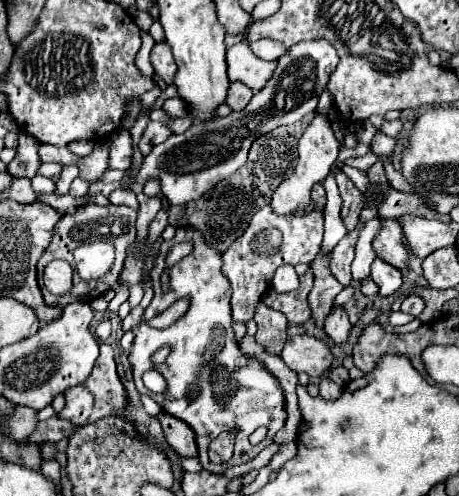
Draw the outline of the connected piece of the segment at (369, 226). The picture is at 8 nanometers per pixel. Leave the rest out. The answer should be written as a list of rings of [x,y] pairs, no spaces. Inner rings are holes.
[[[371,219],[363,225],[363,229],[359,231],[357,243],[355,243],[355,259],[351,265],[353,271],[353,281],[363,281],[365,277],[369,277],[369,269],[371,269],[371,261],[375,261],[375,251],[371,249],[371,237],[375,237],[375,233],[379,231],[379,219]]]

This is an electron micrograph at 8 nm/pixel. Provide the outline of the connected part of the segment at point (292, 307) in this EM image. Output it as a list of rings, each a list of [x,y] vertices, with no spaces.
[[[307,271],[305,275],[299,277],[299,287],[295,291],[277,293],[271,289],[261,297],[261,301],[271,309],[281,311],[289,323],[307,323],[311,319],[311,309],[307,305],[311,285],[313,285],[313,273]]]

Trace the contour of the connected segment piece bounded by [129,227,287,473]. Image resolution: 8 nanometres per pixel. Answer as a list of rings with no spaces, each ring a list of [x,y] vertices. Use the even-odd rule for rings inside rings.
[[[185,227],[183,231],[177,231],[171,241],[165,241],[161,245],[159,257],[155,261],[155,269],[151,271],[151,279],[153,279],[155,297],[151,305],[145,309],[145,315],[143,315],[145,323],[133,329],[135,343],[129,357],[137,389],[141,393],[147,393],[153,401],[157,401],[165,413],[193,427],[195,441],[203,439],[203,441],[197,441],[197,451],[199,451],[199,461],[203,469],[207,469],[209,473],[223,473],[231,465],[253,461],[263,447],[273,443],[275,433],[285,425],[285,419],[287,419],[285,397],[275,375],[269,373],[259,361],[243,357],[235,341],[235,335],[231,329],[231,307],[229,307],[231,287],[227,285],[227,279],[221,273],[221,257],[203,241],[203,235],[197,229]],[[181,241],[191,241],[193,251],[169,269],[169,287],[167,291],[163,291],[161,275],[167,267],[165,265],[167,251],[171,249],[171,245],[177,245]],[[185,295],[191,297],[191,307],[177,323],[173,323],[167,329],[153,329],[147,323],[151,317],[163,313],[169,305],[173,305],[177,299]],[[163,345],[171,345],[169,357],[165,365],[153,365],[151,355]],[[149,369],[165,377],[167,381],[165,393],[151,393],[149,389],[145,389],[141,375]],[[261,425],[267,425],[269,433],[261,443],[251,445],[249,435]],[[221,431],[235,431],[235,453],[231,461],[223,465],[213,465],[209,463],[207,447],[211,439],[215,439]]]

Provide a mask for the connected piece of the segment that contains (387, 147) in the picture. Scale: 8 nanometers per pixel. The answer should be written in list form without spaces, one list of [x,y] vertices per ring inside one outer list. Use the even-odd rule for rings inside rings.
[[[381,131],[375,133],[373,143],[371,143],[371,151],[373,151],[377,157],[381,157],[381,155],[389,155],[389,157],[391,157],[393,147],[395,147],[395,139],[393,139],[393,137],[389,137],[389,135],[381,133]]]

